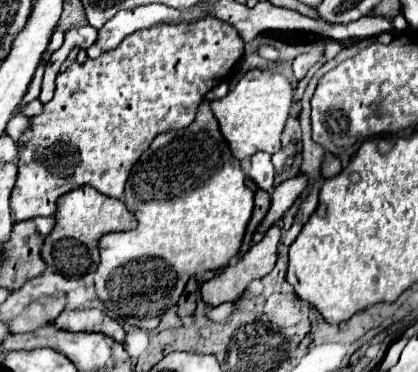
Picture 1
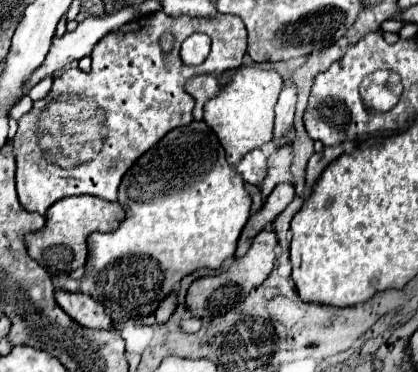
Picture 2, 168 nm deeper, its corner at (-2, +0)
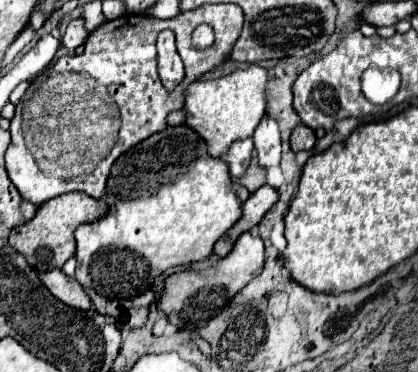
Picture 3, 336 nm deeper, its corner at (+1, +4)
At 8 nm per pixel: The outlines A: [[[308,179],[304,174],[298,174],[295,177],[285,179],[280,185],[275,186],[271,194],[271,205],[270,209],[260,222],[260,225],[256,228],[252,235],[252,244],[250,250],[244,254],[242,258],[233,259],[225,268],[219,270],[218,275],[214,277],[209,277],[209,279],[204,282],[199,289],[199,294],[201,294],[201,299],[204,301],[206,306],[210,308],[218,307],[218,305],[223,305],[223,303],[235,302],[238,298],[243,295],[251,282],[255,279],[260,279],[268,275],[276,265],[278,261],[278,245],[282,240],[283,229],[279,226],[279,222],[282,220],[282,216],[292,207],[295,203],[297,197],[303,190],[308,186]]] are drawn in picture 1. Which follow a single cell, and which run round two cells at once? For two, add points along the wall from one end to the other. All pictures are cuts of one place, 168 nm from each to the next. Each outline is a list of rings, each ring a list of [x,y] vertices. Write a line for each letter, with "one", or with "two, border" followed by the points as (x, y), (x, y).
A: two, border (277, 223), (260, 240), (253, 244)

